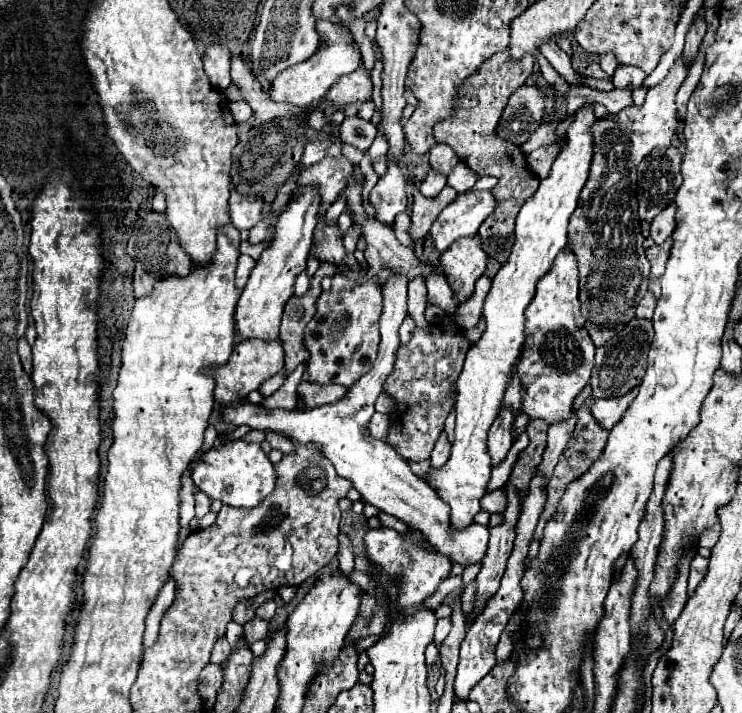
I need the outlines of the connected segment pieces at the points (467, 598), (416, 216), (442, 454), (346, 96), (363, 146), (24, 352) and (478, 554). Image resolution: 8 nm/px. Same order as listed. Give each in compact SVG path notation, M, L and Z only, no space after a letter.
M472 582L470 586L466 586L466 590L464 590L464 594L462 594L462 610L464 610L464 614L472 612L474 594L476 594L476 586L474 586L474 582Z
M446 186L436 198L426 198L426 196L420 194L420 190L416 190L414 210L412 210L412 224L408 228L408 236L410 236L412 242L424 240L424 236L430 232L432 222L440 214L440 210L444 210L444 206L448 206L456 198L456 194L458 192L450 186Z
M442 432L436 446L434 446L434 450L432 450L430 464L432 464L432 468L440 468L448 462L448 458L450 458L450 442L446 440L446 432Z
M360 64L352 74L348 76L340 76L336 80L336 84L332 86L332 90L328 90L328 94L324 96L324 100L330 100L332 104L336 104L340 110L352 102L366 102L372 98L372 72L364 68L364 64Z
M352 116L342 122L340 136L342 136L342 142L348 142L358 150L366 152L376 138L376 126L372 126L372 122L366 122L358 116Z
M24 336L18 340L18 354L20 354L20 360L22 360L24 372L32 374L32 352L30 352L30 344L26 342Z
M404 274L388 278L388 284L382 288L384 294L384 312L380 316L380 350L378 358L372 364L372 370L362 376L342 400L322 404L312 410L270 410L264 406L256 406L250 402L240 402L232 408L226 408L222 412L222 420L226 424L234 426L250 426L254 430L262 432L278 432L286 436L292 442L298 444L308 444L314 442L320 448L320 454L328 458L338 476L346 478L352 482L352 486L360 492L360 498L366 504L376 506L378 510L402 520L408 528L412 530L422 530L424 538L438 550L440 554L452 558L452 562L460 566L468 564L480 564L486 550L488 550L488 526L482 524L472 524L466 526L464 530L452 530L450 528L450 506L436 494L432 486L428 486L422 478L418 478L408 462L396 454L396 450L382 440L376 440L368 432L370 418L374 414L374 402L382 392L382 384L386 376L392 372L394 366L394 352L400 346L398 340L398 328L402 326L404 318L408 316L406 312L406 278Z

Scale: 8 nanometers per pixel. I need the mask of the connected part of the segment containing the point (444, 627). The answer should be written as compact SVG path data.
M440 618L434 632L434 642L442 643L448 636L452 627L451 618Z

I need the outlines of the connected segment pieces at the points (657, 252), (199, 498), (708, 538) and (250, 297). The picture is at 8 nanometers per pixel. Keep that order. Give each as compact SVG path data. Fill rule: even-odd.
M668 238L662 246L652 246L646 250L646 258L650 260L652 264L652 272L650 272L650 280L654 278L660 278L664 274L664 266L666 266L666 260L670 256L670 246L672 246L672 238Z
M196 492L196 518L202 518L210 512L210 498L204 492Z
M712 526L708 530L704 530L704 534L700 534L700 546L704 548L714 548L714 544L718 542L718 536L720 536L720 526Z
M304 188L300 196L294 196L294 200L288 204L288 208L280 214L276 226L274 226L274 240L270 248L266 248L256 262L248 284L244 286L244 292L236 306L236 330L242 340L260 338L266 342L272 342L278 338L278 328L282 320L282 310L286 300L294 294L294 280L296 276L306 270L306 258L308 250L312 246L312 232L316 228L316 214L320 208L320 194L316 188Z

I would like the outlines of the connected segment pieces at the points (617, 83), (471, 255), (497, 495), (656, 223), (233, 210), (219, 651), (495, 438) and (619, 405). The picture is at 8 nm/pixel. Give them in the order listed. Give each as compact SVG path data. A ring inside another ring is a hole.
M620 64L612 76L612 82L614 82L614 88L628 88L628 90L636 90L642 80L646 78L646 74L636 68L636 66L624 66Z
M480 236L458 238L440 258L440 268L446 274L448 284L456 292L458 304L466 302L474 294L476 280L486 270L486 254L480 248Z
M502 488L500 490L494 490L494 492L488 492L482 498L482 510L490 512L490 514L492 512L502 514L504 512L504 506L506 506L506 494L504 494Z
M672 202L670 206L664 208L662 214L658 214L652 224L650 224L650 236L656 244L662 244L672 232L674 232L674 226L676 226L676 220L674 220L674 214L676 214L676 204Z
M236 190L230 192L228 200L230 208L230 220L238 230L250 230L258 224L262 214L262 198L248 198L244 194L238 194Z
M218 638L216 640L216 646L212 648L212 656L210 656L210 662L214 664L222 664L230 654L230 644L226 638Z
M502 410L488 432L488 454L492 458L492 466L504 462L508 450L512 448L512 432L510 432L512 418L514 416L510 410Z
M634 388L630 394L620 396L620 398L610 398L610 400L594 400L592 404L592 416L596 416L596 422L604 426L604 430L612 430L612 426L624 416L632 400L636 398L638 390Z

